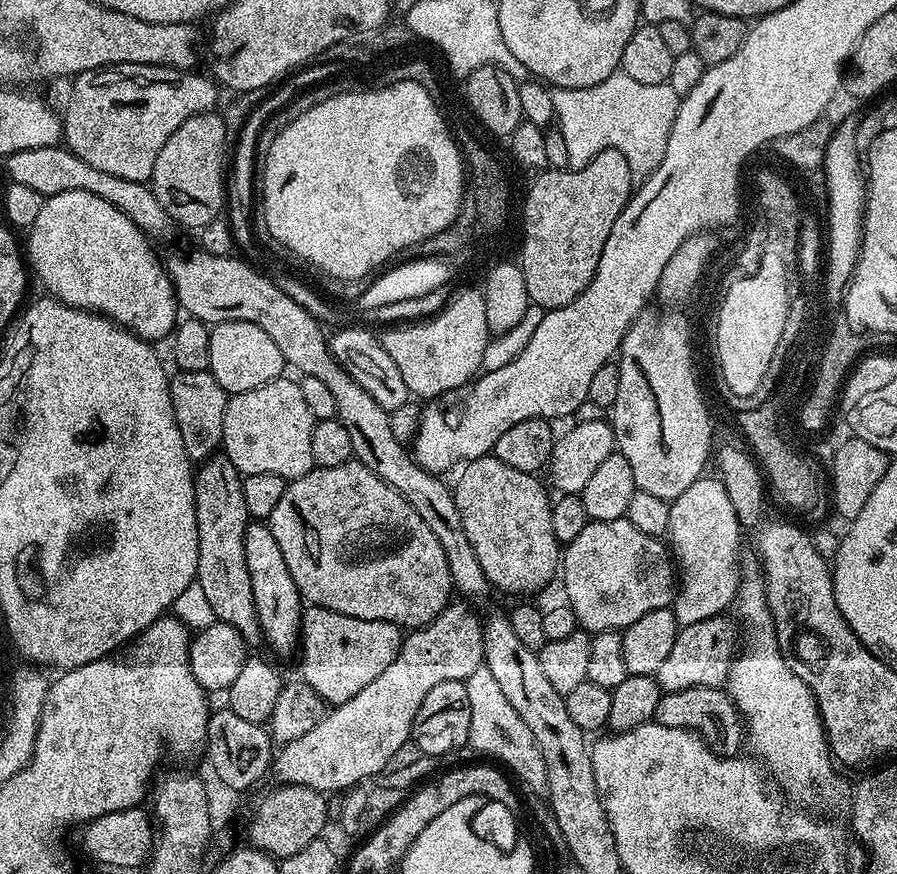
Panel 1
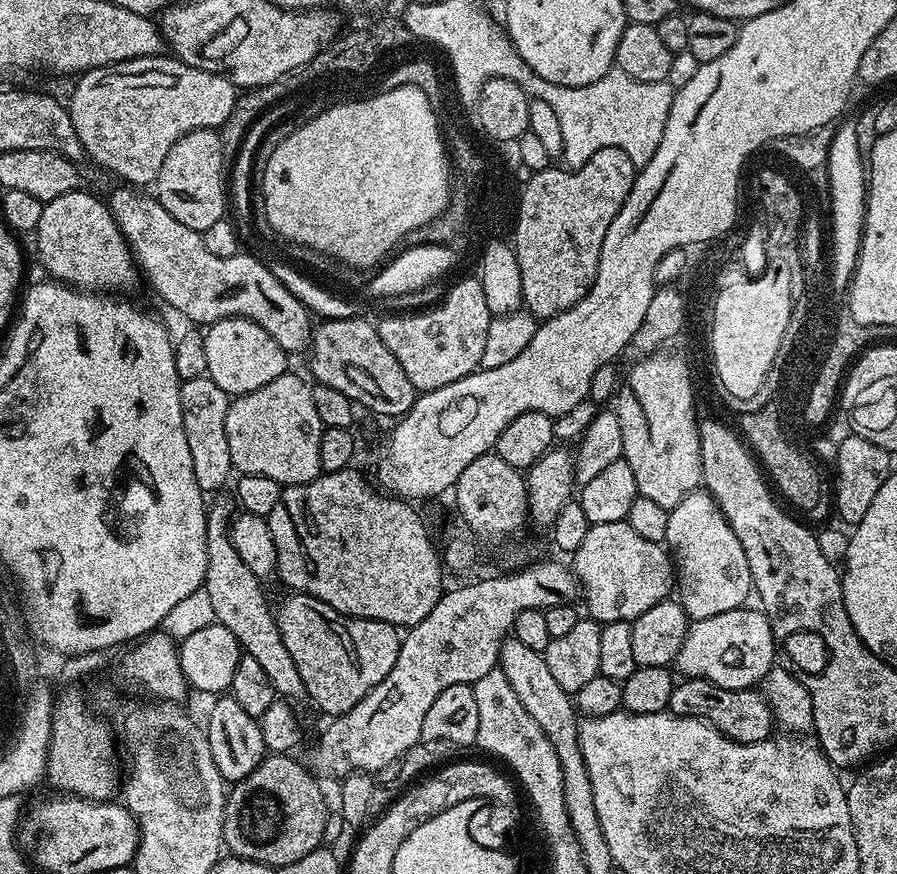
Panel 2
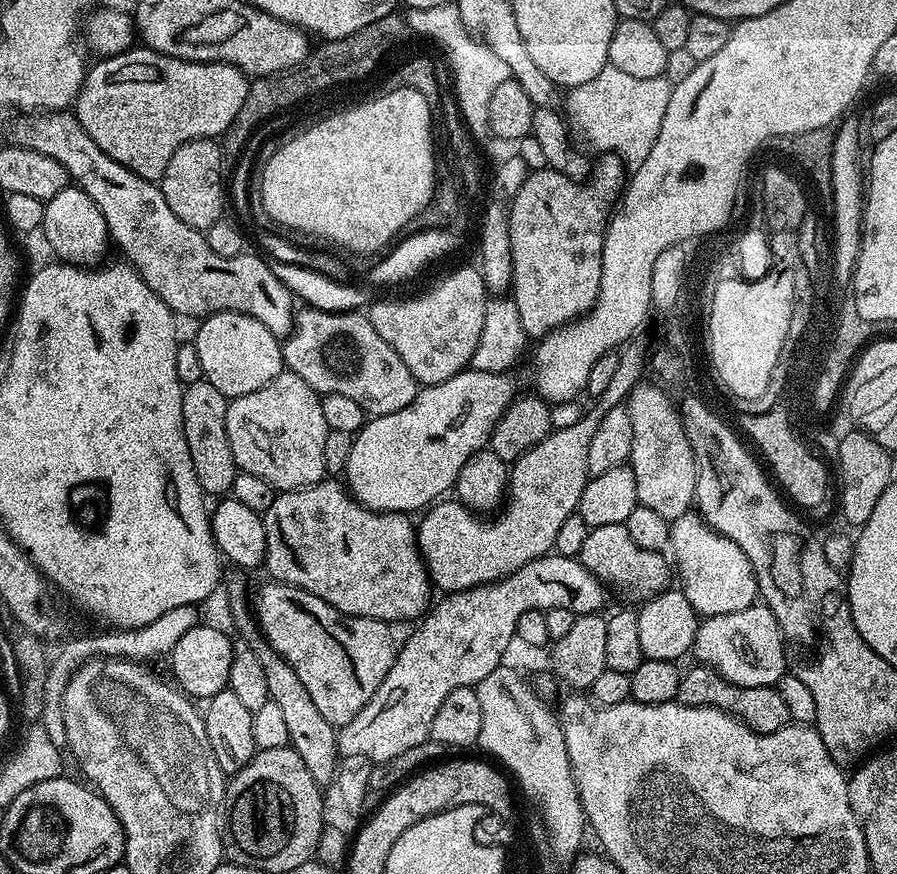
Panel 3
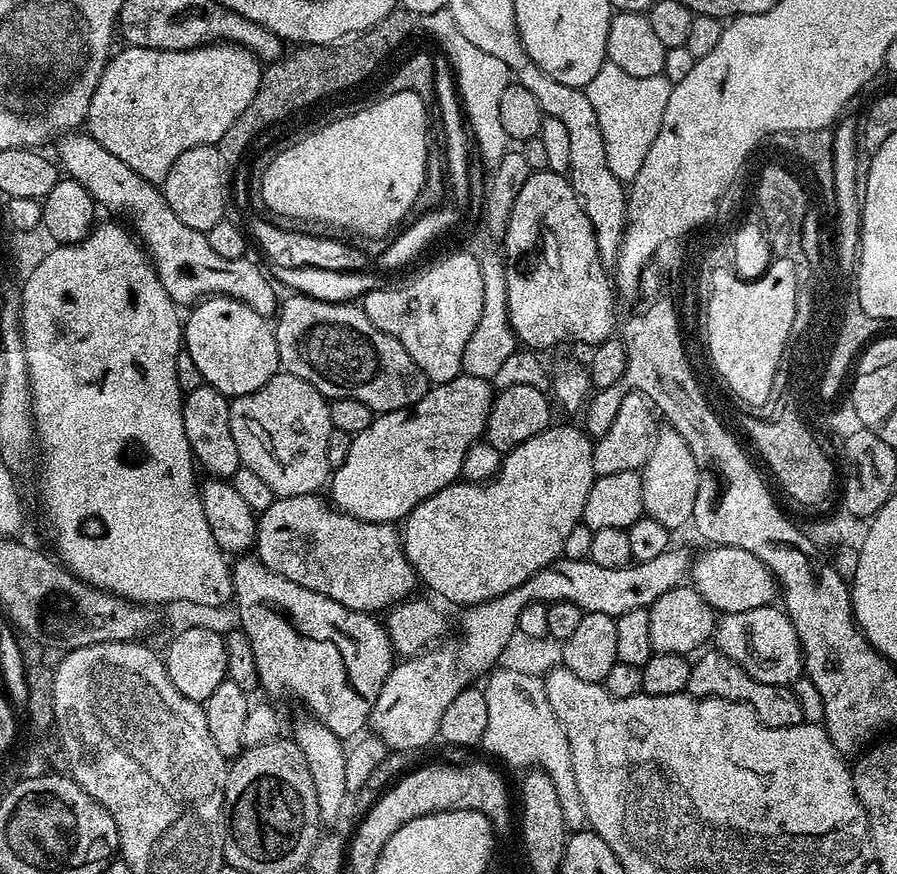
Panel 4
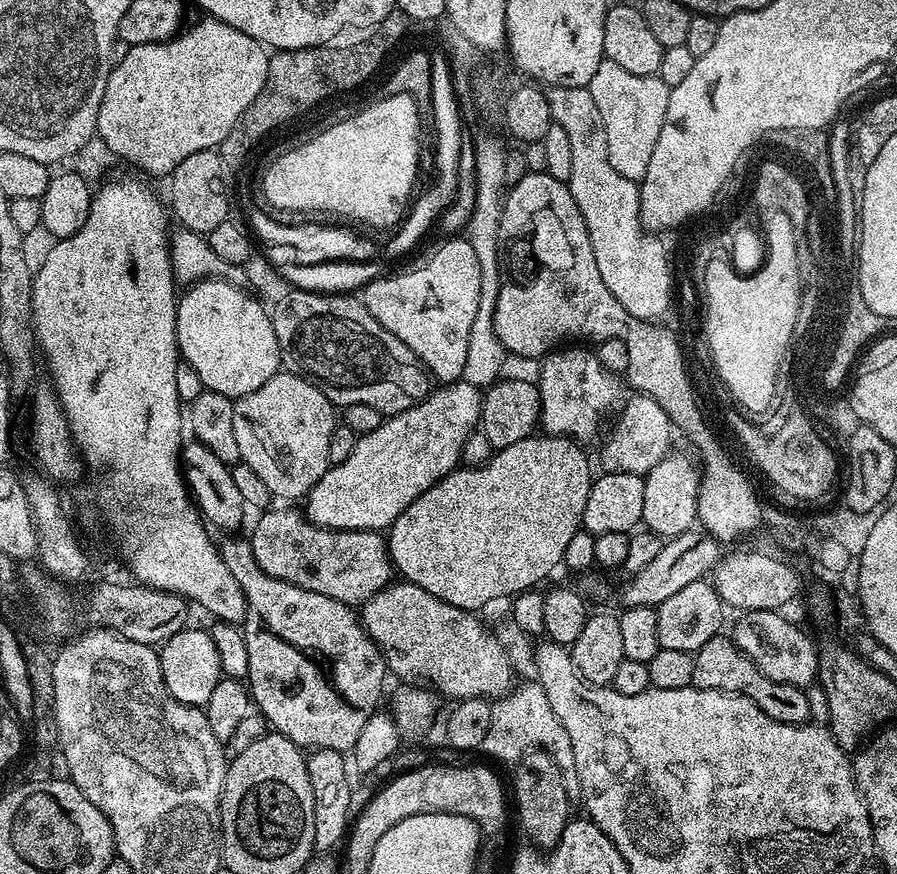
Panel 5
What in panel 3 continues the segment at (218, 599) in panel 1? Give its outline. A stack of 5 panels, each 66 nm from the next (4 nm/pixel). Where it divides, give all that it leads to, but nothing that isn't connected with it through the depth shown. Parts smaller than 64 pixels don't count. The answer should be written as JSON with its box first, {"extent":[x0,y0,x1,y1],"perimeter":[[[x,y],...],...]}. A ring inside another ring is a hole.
{"extent":[228,580,338,786],"perimeter":[[[232,580],[228,584],[228,608],[232,611],[232,620],[241,632],[243,639],[252,647],[254,654],[258,654],[258,663],[266,674],[266,690],[268,699],[272,700],[282,710],[282,718],[286,721],[288,744],[296,751],[298,758],[306,762],[306,770],[310,770],[310,778],[321,786],[331,785],[336,779],[338,767],[338,753],[336,751],[337,729],[314,706],[314,698],[306,691],[306,686],[298,679],[298,674],[290,664],[282,659],[277,652],[268,645],[267,640],[260,635],[258,625],[250,611],[250,600],[244,597],[244,584],[240,580]]]}

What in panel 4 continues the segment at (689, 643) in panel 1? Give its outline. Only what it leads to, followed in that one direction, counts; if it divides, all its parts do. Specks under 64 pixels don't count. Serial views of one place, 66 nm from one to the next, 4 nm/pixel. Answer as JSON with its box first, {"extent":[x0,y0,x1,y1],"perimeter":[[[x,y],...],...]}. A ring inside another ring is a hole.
{"extent":[714,606,804,686],"perimeter":[[[767,606],[721,615],[714,633],[714,648],[734,661],[742,670],[746,670],[746,674],[750,674],[750,678],[758,682],[791,686],[801,679],[804,655],[800,653],[798,636],[788,613],[783,607],[774,607]]]}

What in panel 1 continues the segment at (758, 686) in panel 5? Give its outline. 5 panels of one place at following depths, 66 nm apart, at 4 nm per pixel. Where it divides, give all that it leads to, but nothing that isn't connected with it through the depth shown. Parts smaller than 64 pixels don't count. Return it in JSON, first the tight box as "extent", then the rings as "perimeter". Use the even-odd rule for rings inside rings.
{"extent":[654,686,746,756],"perimeter":[[[694,686],[686,690],[663,693],[654,720],[662,726],[685,728],[698,733],[720,756],[737,755],[741,751],[740,747],[743,749],[746,744],[746,725],[736,703],[724,688]]]}

